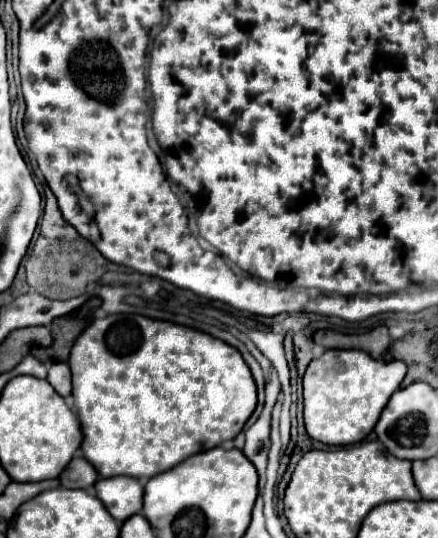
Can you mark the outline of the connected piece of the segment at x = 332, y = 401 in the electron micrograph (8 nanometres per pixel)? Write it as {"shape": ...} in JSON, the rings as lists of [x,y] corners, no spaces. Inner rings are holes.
{"shape":[[[329,349],[319,359],[313,359],[303,375],[303,403],[305,403],[303,417],[305,417],[305,427],[309,437],[327,445],[351,445],[363,441],[373,431],[381,415],[381,409],[387,405],[389,397],[401,385],[405,373],[407,373],[407,365],[403,361],[383,363],[371,359],[365,351],[357,351],[357,349],[343,349],[343,351]]]}

